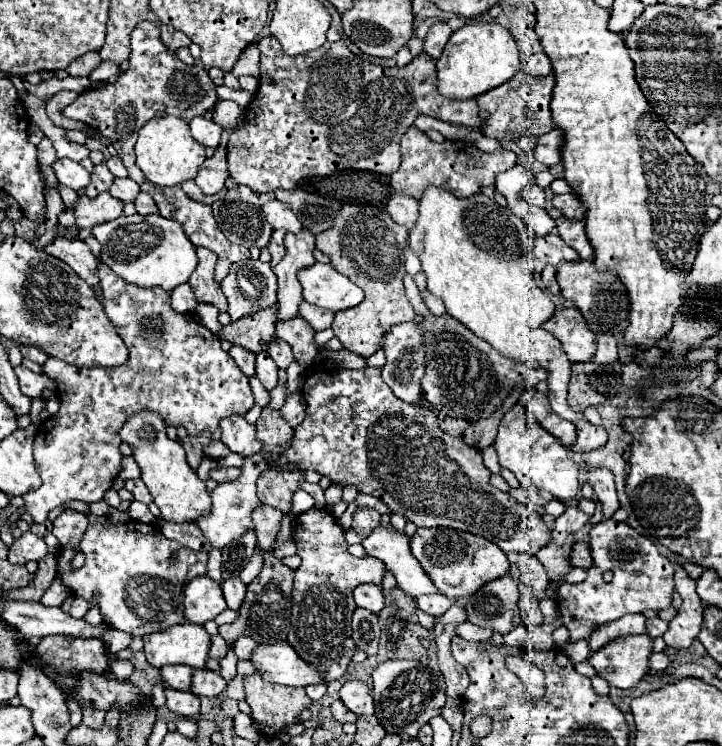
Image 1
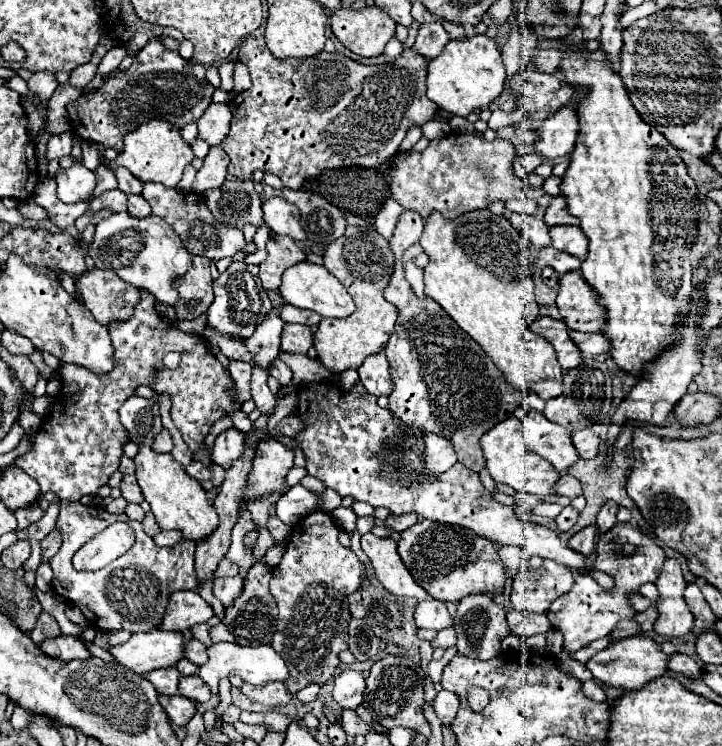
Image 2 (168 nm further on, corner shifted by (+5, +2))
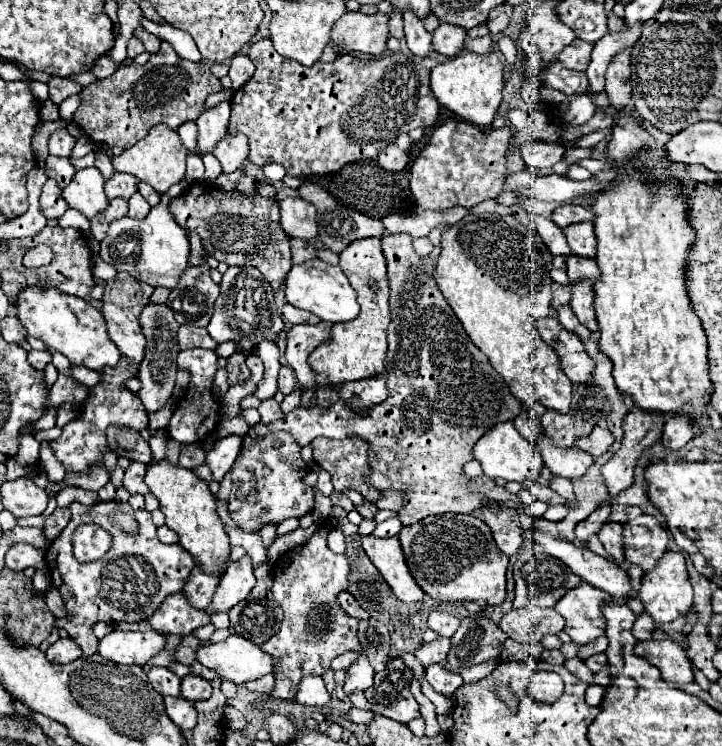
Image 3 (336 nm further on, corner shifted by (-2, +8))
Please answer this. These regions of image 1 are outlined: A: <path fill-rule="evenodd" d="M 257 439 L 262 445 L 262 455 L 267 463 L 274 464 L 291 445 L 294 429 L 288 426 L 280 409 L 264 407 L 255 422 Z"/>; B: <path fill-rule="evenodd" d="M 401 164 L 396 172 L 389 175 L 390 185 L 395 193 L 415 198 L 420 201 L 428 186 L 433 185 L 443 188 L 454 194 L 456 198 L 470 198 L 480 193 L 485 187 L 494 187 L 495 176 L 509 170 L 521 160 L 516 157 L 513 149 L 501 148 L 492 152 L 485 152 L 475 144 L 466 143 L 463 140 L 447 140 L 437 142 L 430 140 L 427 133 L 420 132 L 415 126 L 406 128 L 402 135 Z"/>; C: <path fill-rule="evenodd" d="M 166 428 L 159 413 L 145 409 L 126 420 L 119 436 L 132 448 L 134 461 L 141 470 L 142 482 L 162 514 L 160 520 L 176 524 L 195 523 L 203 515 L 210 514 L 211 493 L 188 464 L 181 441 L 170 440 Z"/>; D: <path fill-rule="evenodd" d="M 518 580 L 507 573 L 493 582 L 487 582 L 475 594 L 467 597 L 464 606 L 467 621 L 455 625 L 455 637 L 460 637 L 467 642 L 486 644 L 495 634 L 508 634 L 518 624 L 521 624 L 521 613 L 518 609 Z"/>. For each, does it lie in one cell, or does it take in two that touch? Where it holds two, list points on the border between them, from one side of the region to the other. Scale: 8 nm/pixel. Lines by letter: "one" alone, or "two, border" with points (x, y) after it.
A: one
B: one
C: one
D: two, border (467, 621), (484, 628), (489, 628), (494, 632)

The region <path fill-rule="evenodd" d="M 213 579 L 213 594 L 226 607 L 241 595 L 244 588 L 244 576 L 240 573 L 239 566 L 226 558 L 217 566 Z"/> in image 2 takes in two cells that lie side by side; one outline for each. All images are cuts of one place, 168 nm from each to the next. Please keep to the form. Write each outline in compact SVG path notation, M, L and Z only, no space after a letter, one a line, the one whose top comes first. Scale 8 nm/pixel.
M226 558L222 559L220 565L217 566L217 569L214 571L213 578L219 577L232 577L235 575L240 575L240 569L235 562L228 560Z
M243 574L232 577L213 578L213 594L226 607L229 607L236 598L241 595L242 588L244 588Z

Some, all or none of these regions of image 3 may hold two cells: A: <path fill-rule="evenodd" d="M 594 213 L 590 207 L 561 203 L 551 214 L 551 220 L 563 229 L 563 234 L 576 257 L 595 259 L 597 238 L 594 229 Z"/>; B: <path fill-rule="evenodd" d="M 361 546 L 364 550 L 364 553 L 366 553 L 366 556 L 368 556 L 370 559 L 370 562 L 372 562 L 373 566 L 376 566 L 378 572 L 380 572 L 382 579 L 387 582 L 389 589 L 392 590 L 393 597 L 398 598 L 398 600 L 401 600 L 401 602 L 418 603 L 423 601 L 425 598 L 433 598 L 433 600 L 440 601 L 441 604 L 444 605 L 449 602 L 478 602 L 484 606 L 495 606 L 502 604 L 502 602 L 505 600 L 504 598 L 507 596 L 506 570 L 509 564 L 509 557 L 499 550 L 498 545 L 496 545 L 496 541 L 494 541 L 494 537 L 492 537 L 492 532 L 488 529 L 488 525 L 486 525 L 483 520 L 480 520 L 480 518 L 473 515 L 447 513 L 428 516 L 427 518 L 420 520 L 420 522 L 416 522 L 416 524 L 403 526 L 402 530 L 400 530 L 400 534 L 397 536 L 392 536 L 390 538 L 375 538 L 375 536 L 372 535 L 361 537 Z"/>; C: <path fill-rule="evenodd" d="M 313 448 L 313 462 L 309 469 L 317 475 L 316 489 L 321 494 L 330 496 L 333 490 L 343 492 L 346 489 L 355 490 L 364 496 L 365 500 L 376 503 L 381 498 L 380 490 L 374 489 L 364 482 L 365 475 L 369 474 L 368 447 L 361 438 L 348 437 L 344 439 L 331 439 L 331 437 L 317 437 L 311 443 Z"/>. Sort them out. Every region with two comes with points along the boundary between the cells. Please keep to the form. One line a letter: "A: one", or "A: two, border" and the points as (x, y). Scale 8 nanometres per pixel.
A: two, border (592, 221), (577, 221), (563, 229)
B: two, border (397, 535), (409, 573), (426, 597)
C: two, border (313, 461), (329, 473), (334, 489)

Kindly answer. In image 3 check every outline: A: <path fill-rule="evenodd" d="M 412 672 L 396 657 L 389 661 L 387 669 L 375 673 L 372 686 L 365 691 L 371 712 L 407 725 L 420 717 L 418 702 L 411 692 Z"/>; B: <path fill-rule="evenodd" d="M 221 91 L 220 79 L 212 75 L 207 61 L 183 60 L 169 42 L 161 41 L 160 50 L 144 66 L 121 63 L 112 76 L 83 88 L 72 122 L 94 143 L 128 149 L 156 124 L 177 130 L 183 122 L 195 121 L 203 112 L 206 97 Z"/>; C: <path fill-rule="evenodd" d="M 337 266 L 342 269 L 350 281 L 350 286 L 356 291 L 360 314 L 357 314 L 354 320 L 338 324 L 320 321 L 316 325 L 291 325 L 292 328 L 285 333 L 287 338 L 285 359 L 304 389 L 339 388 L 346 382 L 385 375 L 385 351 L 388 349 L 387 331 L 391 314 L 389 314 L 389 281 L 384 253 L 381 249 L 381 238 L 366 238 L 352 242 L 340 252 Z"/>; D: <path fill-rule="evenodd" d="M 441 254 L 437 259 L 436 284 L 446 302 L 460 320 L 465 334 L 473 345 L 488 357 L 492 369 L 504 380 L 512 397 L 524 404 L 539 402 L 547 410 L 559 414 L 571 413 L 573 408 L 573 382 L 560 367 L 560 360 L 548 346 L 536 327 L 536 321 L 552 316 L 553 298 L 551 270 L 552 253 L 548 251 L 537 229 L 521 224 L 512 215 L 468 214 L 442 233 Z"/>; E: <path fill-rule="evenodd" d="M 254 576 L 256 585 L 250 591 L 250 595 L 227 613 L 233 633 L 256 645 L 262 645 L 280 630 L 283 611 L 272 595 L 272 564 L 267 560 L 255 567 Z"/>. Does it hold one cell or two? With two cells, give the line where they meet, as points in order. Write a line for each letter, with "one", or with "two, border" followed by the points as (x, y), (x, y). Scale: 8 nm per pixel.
A: one
B: one
C: two, border (333, 324), (330, 328), (331, 337), (329, 340), (323, 342), (306, 360), (316, 387)
D: one
E: one

